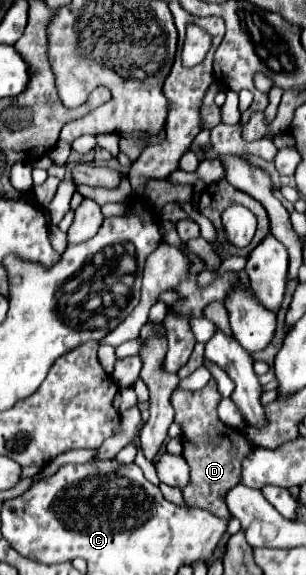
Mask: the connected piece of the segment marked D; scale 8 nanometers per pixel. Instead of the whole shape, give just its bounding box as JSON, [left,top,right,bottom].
[172,378,252,519]

